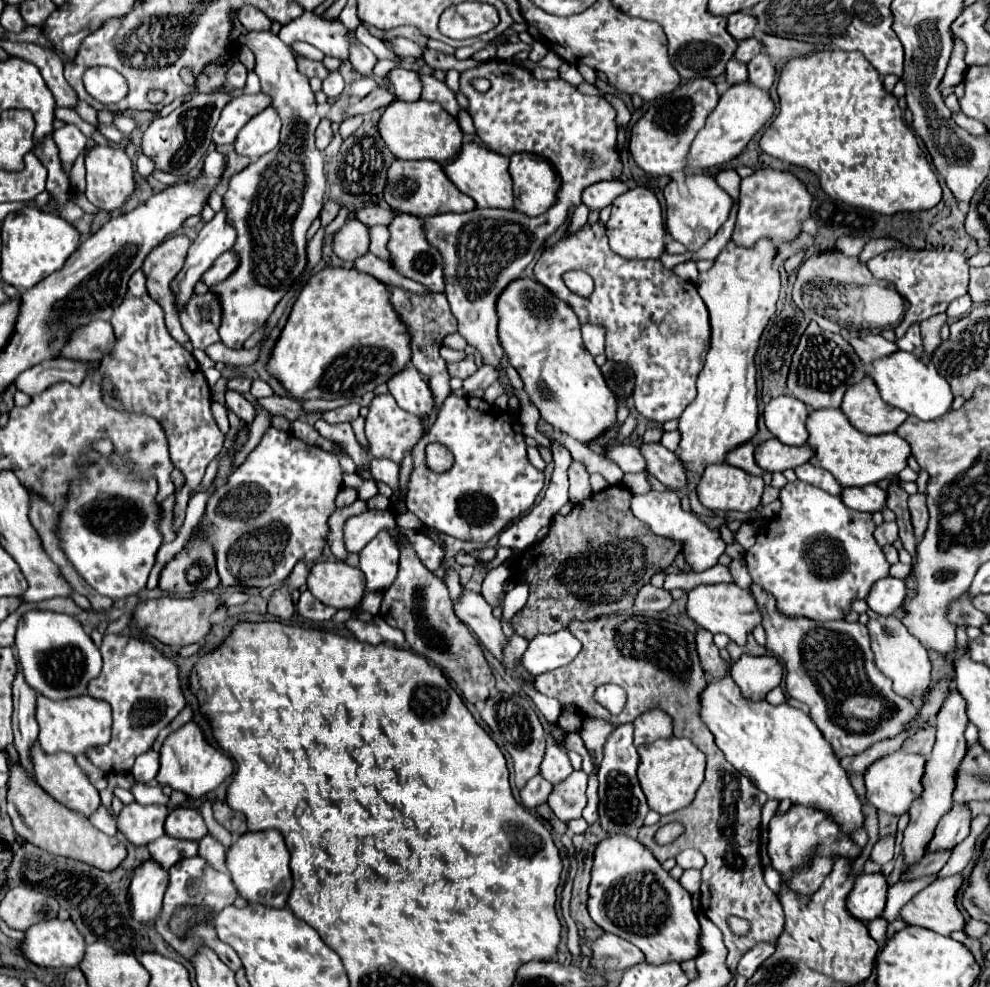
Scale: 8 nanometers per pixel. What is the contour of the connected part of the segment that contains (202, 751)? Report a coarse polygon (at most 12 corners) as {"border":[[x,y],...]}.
{"border":[[189,721],[161,745],[157,781],[205,797],[233,773]]}

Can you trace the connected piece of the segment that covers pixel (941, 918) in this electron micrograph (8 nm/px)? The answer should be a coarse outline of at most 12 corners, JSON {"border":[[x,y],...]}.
{"border":[[963,873],[933,881],[901,909],[939,935],[965,927]]}

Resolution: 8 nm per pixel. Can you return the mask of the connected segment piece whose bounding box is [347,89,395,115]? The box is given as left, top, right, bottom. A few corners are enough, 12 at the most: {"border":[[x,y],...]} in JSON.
{"border":[[375,89],[349,105],[347,115],[365,115],[395,101],[393,91]]}

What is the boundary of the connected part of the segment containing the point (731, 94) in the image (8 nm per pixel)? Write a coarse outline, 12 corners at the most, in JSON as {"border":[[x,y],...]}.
{"border":[[751,81],[721,93],[689,167],[731,161],[771,119],[771,95]]}

